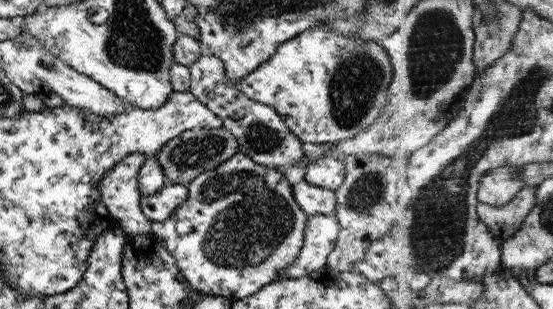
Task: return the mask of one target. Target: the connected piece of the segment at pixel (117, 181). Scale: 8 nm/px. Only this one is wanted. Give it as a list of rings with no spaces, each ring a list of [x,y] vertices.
[[[132,152],[118,160],[108,173],[105,173],[98,180],[98,191],[100,201],[107,209],[107,212],[113,219],[117,220],[119,228],[123,234],[137,236],[143,234],[147,238],[150,233],[150,220],[139,210],[139,201],[141,198],[140,190],[138,189],[138,170],[144,163],[144,156],[141,153]]]

